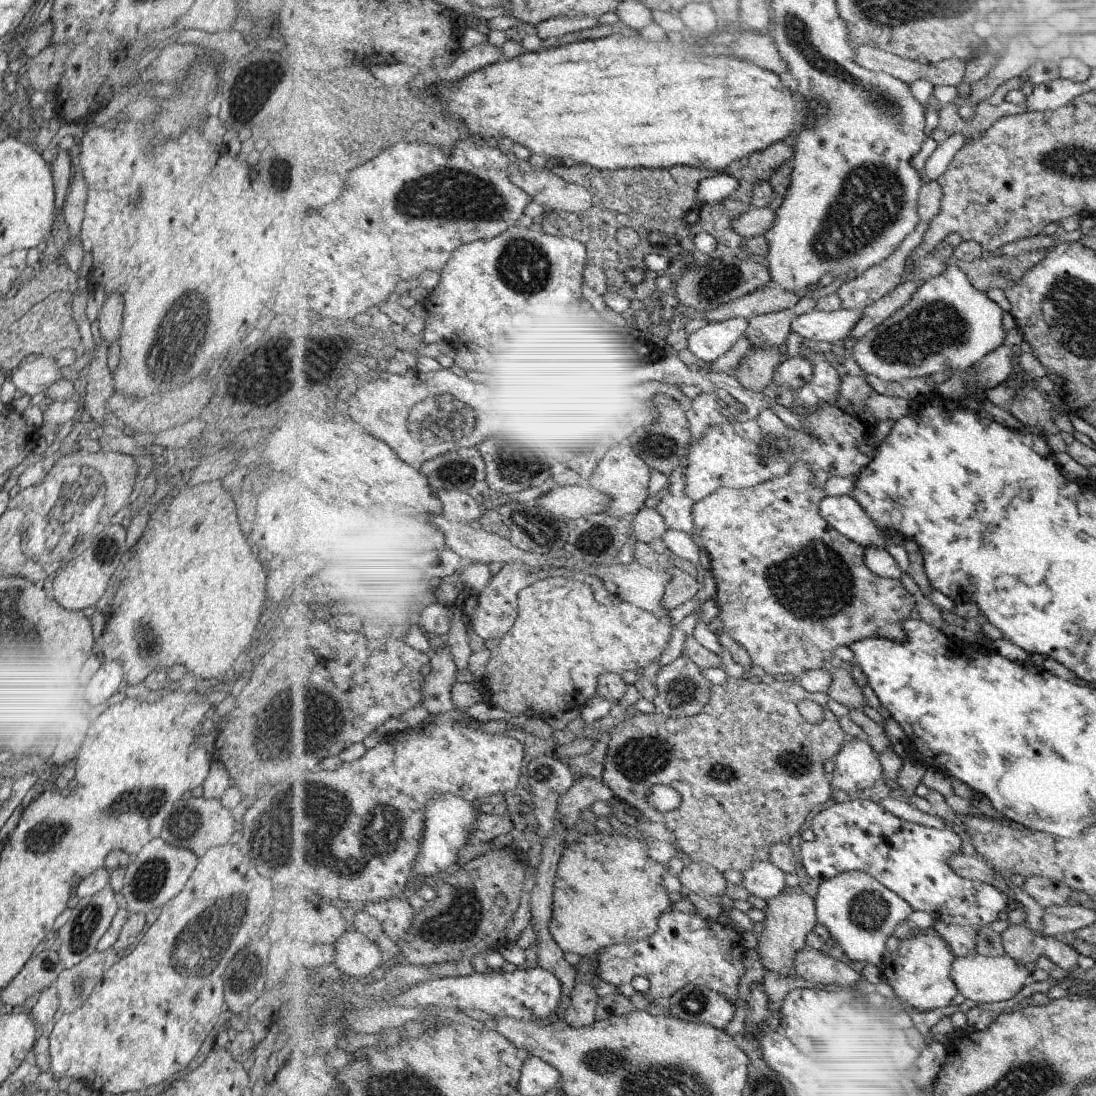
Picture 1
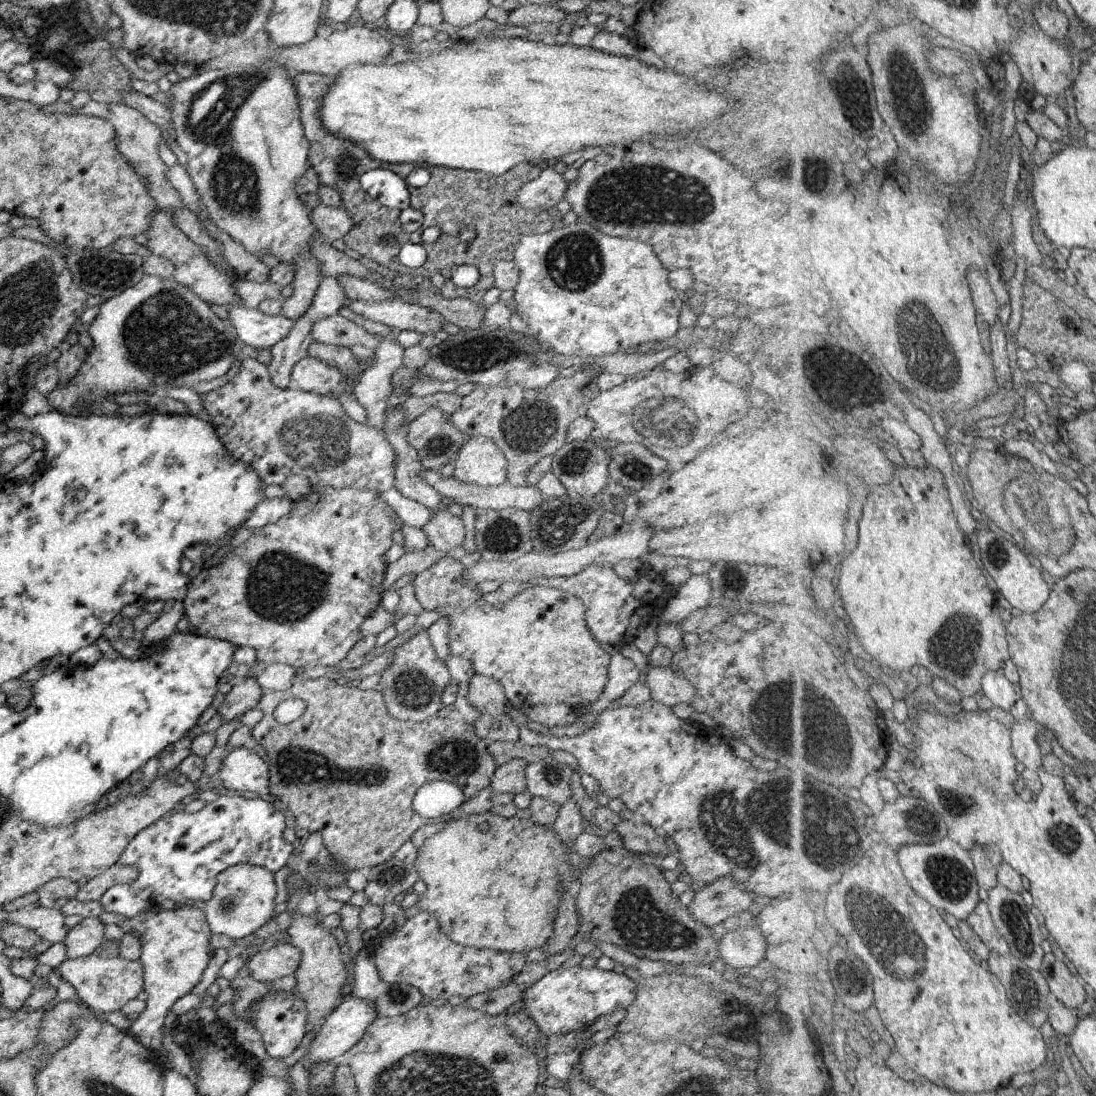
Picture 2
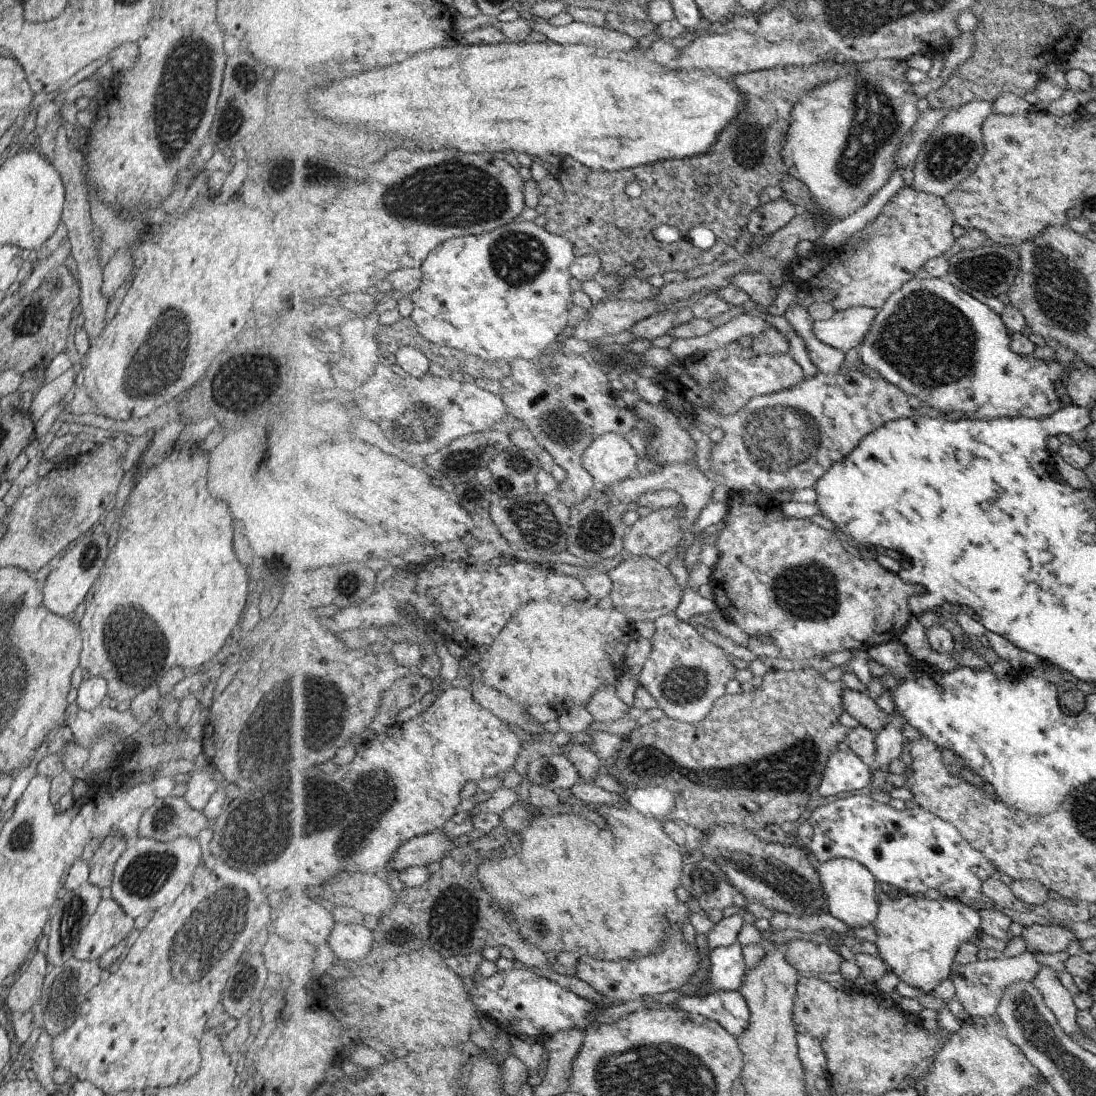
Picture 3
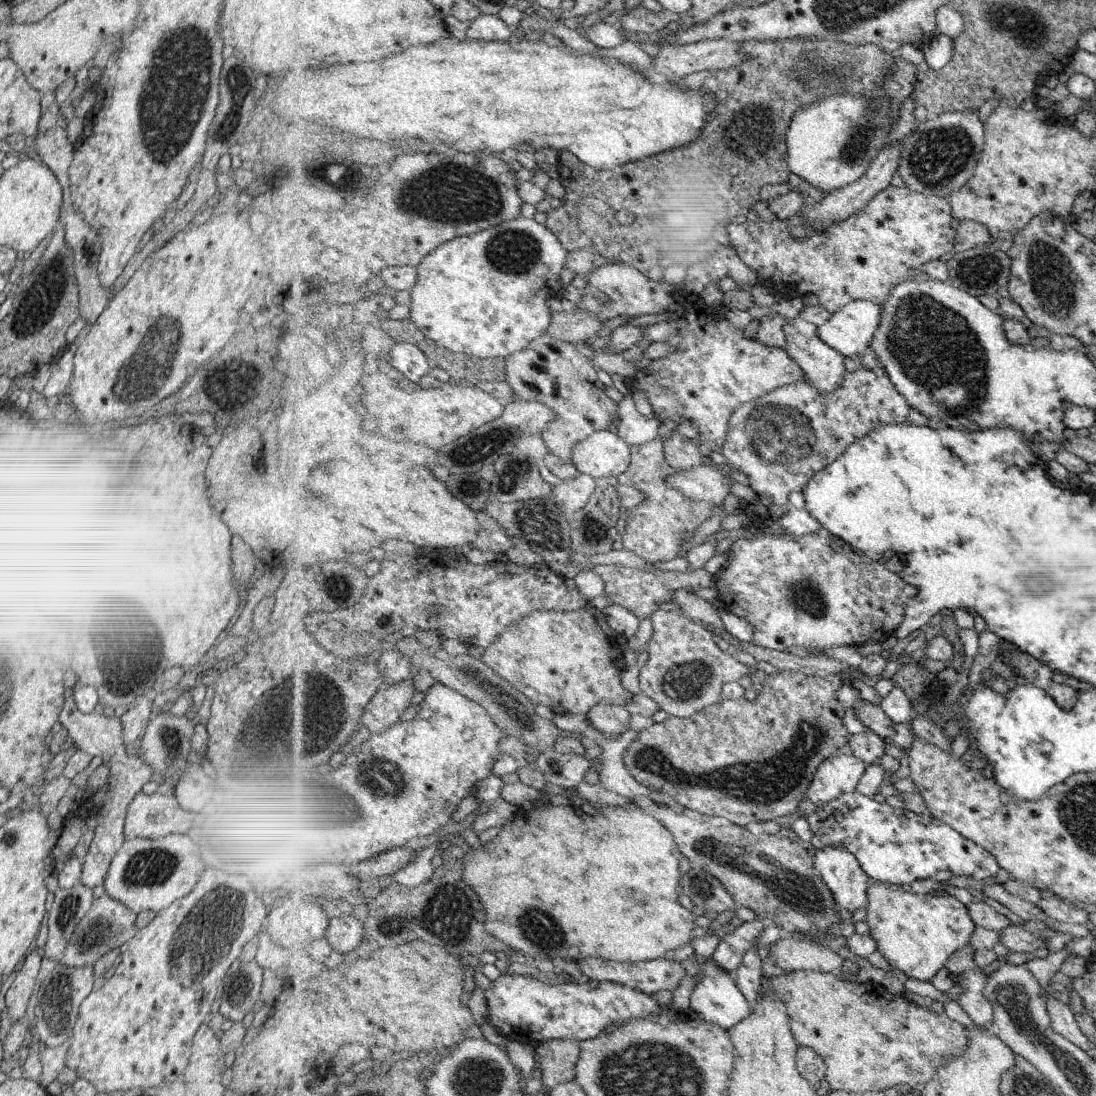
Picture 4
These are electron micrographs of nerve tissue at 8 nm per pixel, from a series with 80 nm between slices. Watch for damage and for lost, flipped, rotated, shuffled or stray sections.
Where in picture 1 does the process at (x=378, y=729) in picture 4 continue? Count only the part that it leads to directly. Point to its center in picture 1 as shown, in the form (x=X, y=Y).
(x=437, y=697)

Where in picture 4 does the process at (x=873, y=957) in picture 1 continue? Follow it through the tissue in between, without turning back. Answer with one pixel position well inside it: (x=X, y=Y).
(x=840, y=871)

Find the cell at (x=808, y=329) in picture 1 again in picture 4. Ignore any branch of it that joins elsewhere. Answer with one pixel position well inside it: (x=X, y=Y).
(x=850, y=332)

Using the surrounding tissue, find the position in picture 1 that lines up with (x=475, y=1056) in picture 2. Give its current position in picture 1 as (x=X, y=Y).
(x=620, y=1056)

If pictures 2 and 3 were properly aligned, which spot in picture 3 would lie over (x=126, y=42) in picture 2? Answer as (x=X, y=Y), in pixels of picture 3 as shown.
(x=969, y=42)

